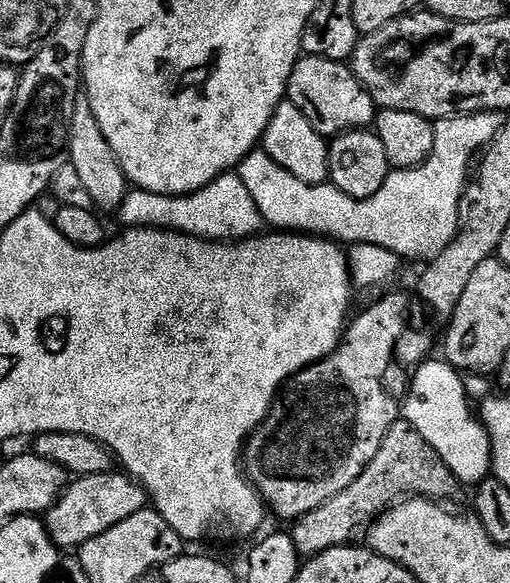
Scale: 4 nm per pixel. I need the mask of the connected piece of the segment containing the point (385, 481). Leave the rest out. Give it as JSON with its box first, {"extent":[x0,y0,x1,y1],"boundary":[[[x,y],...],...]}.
{"extent":[291,418,459,558],"boundary":[[[404,418],[396,420],[387,430],[387,438],[383,438],[383,446],[379,446],[379,454],[371,458],[369,465],[335,498],[331,498],[323,506],[308,512],[292,525],[291,535],[297,551],[302,557],[312,558],[328,548],[339,548],[348,545],[357,535],[364,533],[373,521],[384,515],[396,504],[410,498],[420,498],[434,502],[446,502],[457,496],[459,481],[453,477],[451,470],[423,442],[423,438]]]}

